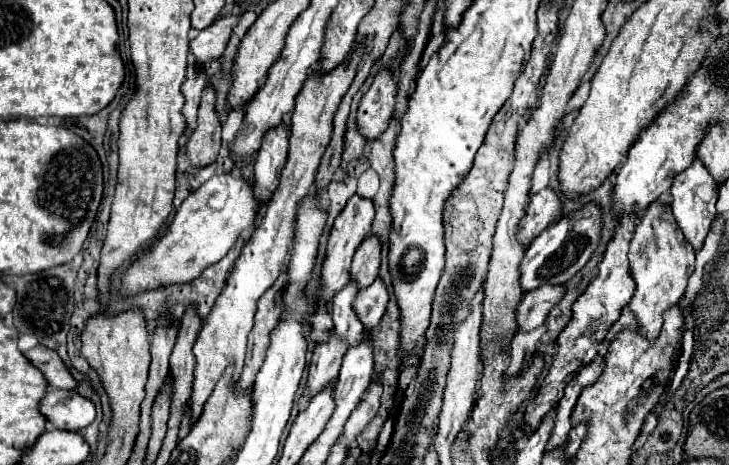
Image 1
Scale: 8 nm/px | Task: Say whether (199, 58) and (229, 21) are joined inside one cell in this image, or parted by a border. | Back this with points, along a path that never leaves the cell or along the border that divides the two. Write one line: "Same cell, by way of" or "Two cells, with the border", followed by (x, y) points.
Same cell, by way of (210, 47)

